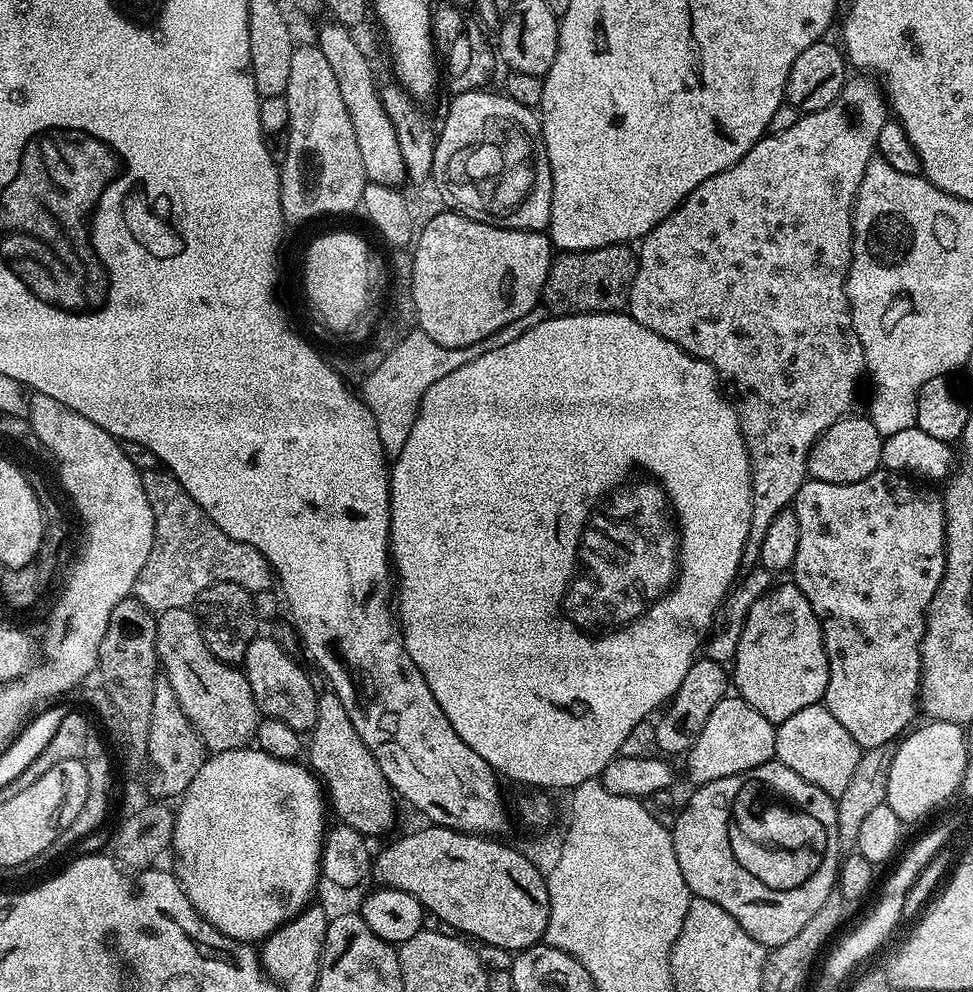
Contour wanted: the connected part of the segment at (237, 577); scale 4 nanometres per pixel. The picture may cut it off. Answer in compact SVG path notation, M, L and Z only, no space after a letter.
M163 467L141 472L142 490L146 490L146 498L150 502L150 510L154 510L154 542L150 550L150 558L146 558L146 566L138 574L132 587L135 599L143 602L149 612L159 614L175 608L188 608L195 605L198 594L206 590L206 586L214 586L218 582L234 582L247 592L257 594L269 591L274 584L272 565L257 548L246 542L238 542L226 535L217 524L186 494L186 490L172 477L171 472Z

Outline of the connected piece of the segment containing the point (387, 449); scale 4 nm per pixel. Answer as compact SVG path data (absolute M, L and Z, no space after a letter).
M415 330L406 335L389 352L383 353L376 363L368 369L368 376L362 382L362 399L364 405L374 414L374 422L378 426L378 438L382 438L384 455L395 458L402 454L402 446L406 446L406 438L410 438L410 430L414 426L416 410L420 407L420 399L438 382L438 378L446 378L446 374L458 370L458 366L466 366L483 352L498 350L504 344L505 337L501 333L490 334L481 344L471 344L469 348L447 348L438 346L434 338L425 332Z

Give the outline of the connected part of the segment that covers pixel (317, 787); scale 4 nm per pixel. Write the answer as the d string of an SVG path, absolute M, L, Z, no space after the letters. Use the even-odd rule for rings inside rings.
M245 746L209 755L204 761L202 770L198 770L195 778L188 783L188 788L179 801L179 804L181 803L180 808L175 809L176 824L172 828L172 846L170 849L171 855L176 855L174 875L180 881L186 898L190 898L194 910L200 917L206 923L213 924L221 934L232 940L245 942L267 940L269 934L277 932L283 924L293 920L299 912L304 911L313 903L312 895L316 892L316 883L321 883L322 857L326 847L326 823L324 824L326 792L311 767L301 764L296 760L274 758L270 754L266 754L259 746Z

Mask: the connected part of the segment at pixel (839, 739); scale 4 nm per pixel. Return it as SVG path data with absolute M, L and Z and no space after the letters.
M823 703L806 706L806 710L798 710L798 714L790 714L786 722L776 729L775 759L790 766L794 774L806 778L814 786L818 786L826 795L838 798L846 786L850 786L850 778L854 778L854 770L858 770L858 762L862 749L850 738L850 733L830 714Z

